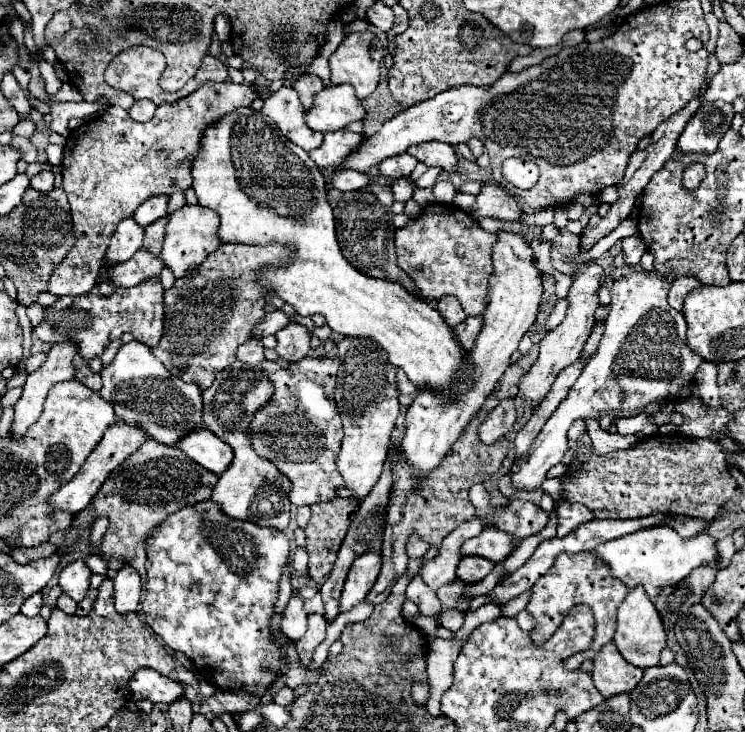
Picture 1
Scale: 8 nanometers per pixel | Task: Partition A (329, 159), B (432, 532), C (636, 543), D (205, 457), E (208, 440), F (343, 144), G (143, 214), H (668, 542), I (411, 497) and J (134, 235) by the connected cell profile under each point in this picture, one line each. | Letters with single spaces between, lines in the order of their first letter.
A F
B I
C H
D E
G
J

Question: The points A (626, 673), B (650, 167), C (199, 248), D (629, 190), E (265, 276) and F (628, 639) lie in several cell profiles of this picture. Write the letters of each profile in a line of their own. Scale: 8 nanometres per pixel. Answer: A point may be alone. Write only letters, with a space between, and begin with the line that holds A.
A
B D
C
E
F

